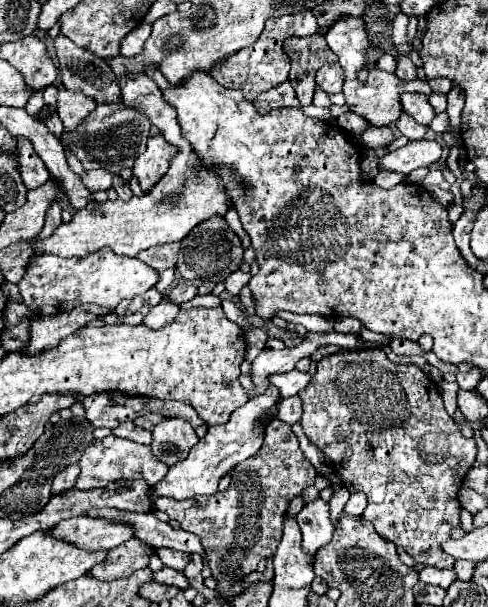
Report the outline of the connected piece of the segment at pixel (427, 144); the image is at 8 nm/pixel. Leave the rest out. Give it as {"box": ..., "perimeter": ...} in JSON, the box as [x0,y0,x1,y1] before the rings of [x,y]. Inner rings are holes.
{"box":[378,139,442,175],"perimeter":[[[428,139],[410,141],[406,147],[384,155],[378,163],[378,169],[410,175],[410,171],[418,167],[430,167],[438,163],[440,155],[442,155],[442,147],[436,141],[428,141]]]}

